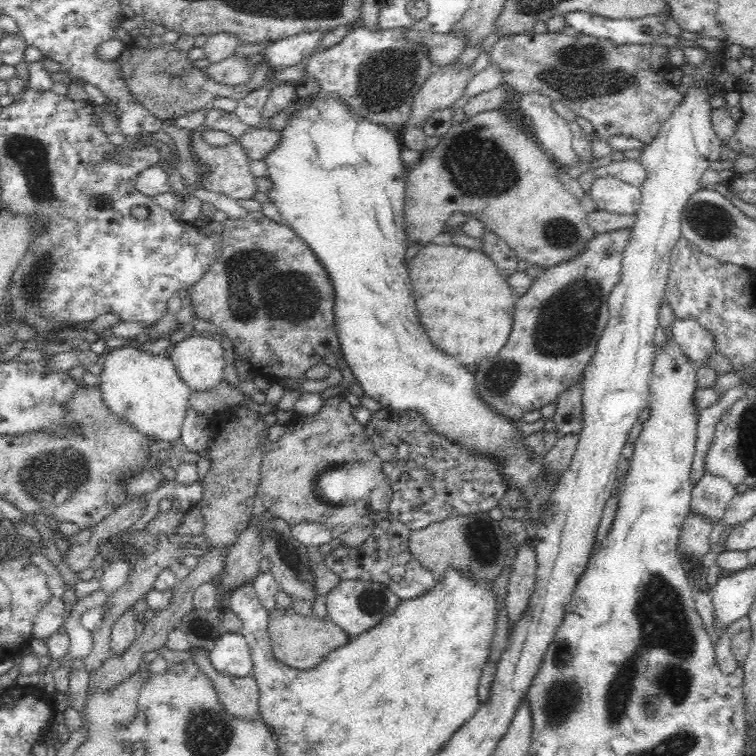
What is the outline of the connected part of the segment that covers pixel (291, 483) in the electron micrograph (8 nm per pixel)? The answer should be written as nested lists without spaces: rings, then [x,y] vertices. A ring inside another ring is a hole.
[[[340,395],[331,397],[324,402],[322,410],[314,416],[299,416],[292,424],[283,427],[282,436],[274,443],[266,442],[262,458],[260,484],[256,493],[266,507],[270,516],[282,518],[291,526],[304,522],[323,523],[327,522],[331,536],[340,539],[344,546],[360,546],[363,544],[376,527],[378,522],[387,519],[388,506],[392,498],[392,488],[388,483],[386,474],[382,471],[382,460],[378,458],[373,449],[373,442],[366,434],[365,426],[360,424],[352,415],[352,405]],[[364,463],[376,473],[378,487],[376,490],[363,496],[360,500],[351,500],[344,506],[334,505],[328,500],[328,488],[336,482],[350,482],[356,478],[358,472],[364,470]]]

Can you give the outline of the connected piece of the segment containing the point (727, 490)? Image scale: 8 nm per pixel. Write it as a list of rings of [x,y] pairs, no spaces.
[[[705,470],[704,476],[693,488],[691,494],[690,511],[717,524],[723,521],[724,512],[737,491],[736,487],[732,486],[732,483],[728,483],[726,479],[708,475]]]

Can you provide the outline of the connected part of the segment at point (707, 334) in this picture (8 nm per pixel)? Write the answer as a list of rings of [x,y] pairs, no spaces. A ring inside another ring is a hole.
[[[676,317],[671,324],[673,339],[680,345],[680,349],[697,366],[706,365],[710,354],[716,353],[712,331],[704,328],[695,320]]]

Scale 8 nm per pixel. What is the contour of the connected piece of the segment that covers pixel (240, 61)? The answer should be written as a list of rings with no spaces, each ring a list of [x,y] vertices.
[[[230,56],[221,62],[210,65],[206,69],[207,75],[220,84],[235,87],[247,84],[252,78],[256,66],[249,64],[249,58]]]

